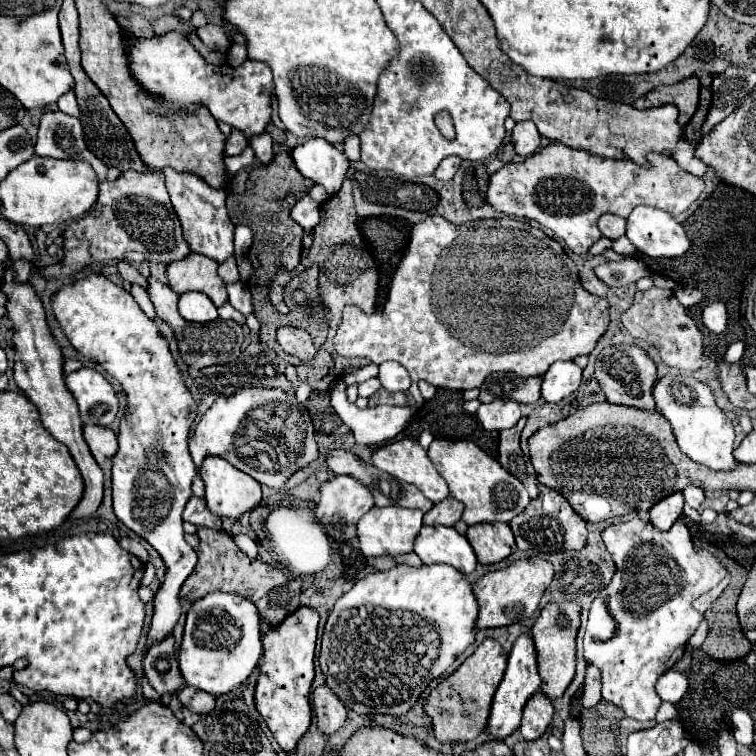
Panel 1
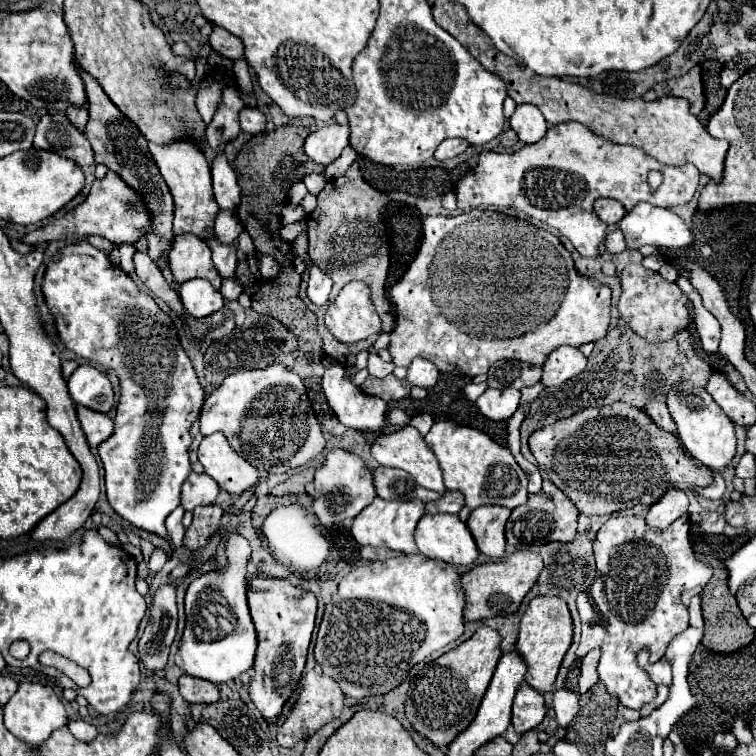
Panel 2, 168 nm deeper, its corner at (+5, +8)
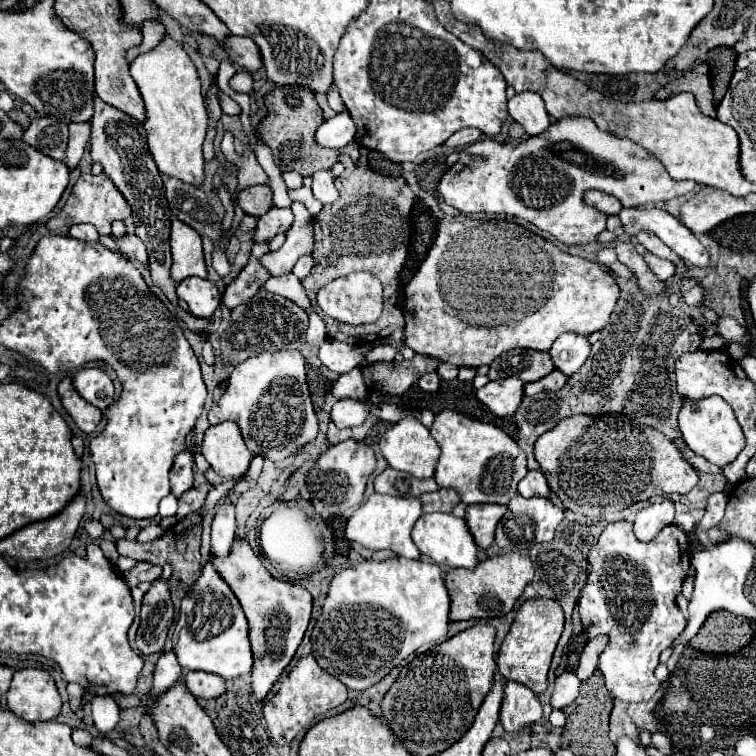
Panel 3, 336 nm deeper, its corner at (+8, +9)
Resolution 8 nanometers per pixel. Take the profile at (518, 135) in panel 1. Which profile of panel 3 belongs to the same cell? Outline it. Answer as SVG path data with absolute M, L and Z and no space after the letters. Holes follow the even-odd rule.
M525 91L525 93L517 93L511 101L509 101L509 115L527 131L527 135L535 137L541 135L547 127L549 127L549 115L543 107L543 99L533 93L533 91Z

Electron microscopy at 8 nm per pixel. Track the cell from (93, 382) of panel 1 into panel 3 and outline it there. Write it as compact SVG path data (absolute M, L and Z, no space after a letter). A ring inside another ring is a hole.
M95 367L81 369L73 377L73 387L77 389L77 393L87 403L99 407L101 411L107 409L111 405L111 401L113 401L113 381L101 369L95 369Z

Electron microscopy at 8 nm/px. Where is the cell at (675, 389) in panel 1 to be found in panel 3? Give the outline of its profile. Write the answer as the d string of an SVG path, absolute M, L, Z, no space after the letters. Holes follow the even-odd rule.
M705 397L701 401L683 401L679 411L679 431L691 451L705 457L717 467L725 467L727 463L731 463L741 453L746 443L741 427L733 415L733 409L725 405L721 397Z

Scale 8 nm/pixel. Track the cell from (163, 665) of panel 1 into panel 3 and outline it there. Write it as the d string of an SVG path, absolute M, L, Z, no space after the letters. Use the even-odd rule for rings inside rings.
M167 579L153 581L143 597L141 625L137 631L137 649L141 655L161 653L169 627L173 623L173 603Z

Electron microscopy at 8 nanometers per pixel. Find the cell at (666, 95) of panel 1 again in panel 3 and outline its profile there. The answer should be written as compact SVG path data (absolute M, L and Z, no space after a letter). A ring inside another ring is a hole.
M701 63L697 65L691 73L687 73L685 77L679 77L677 81L671 81L667 83L663 89L659 89L655 93L657 99L667 99L667 97L673 97L677 93L693 93L695 95L695 101L697 101L697 107L709 115L709 117L715 117L715 107L713 107L713 89L711 89L711 83L709 83L709 67L707 63Z

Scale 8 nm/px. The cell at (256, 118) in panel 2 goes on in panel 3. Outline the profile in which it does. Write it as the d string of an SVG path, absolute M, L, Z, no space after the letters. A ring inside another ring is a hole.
M219 93L219 103L221 103L223 113L227 113L227 115L241 115L241 107L231 97L227 97L225 93Z

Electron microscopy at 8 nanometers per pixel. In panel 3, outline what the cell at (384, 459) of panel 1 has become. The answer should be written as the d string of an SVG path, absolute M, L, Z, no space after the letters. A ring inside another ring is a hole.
M413 415L395 423L379 439L379 451L393 469L411 473L419 479L435 475L439 445L429 435L429 429L423 427Z

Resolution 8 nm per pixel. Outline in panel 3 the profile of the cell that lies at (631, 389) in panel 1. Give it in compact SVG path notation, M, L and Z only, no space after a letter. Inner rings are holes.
M675 439L673 441L677 447L679 447L679 451L681 451L681 455L687 459L687 463L691 465L691 467L695 467L697 471L703 471L703 473L713 473L713 475L717 475L717 473L721 473L721 469L717 467L717 465L713 465L713 463L709 463L707 459L703 459L701 455L697 455L697 453L693 453L689 447L685 447L685 443L683 443L683 439Z

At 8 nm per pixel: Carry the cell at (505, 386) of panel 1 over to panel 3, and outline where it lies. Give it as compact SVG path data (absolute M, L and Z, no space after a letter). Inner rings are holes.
M513 349L503 355L499 355L489 365L489 379L505 379L505 377L517 377L523 383L539 381L541 377L549 375L555 369L549 353L539 353L531 349Z

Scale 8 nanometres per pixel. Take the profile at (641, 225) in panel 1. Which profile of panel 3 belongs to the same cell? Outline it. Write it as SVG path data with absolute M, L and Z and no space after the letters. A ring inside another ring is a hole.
M621 209L619 219L627 237L637 237L641 231L657 235L667 247L671 247L683 261L695 267L709 265L709 253L699 239L665 209Z

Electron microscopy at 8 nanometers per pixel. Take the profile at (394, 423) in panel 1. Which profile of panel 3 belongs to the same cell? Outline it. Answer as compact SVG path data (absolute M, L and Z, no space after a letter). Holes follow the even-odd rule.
M339 399L331 409L331 421L335 417L335 425L339 429L363 425L371 411L371 399L357 401L357 399Z

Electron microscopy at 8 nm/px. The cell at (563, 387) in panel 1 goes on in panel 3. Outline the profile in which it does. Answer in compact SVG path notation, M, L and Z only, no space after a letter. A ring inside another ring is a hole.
M563 333L551 347L549 355L553 357L555 369L563 375L573 375L581 369L585 357L589 357L591 345L587 337L575 333Z

